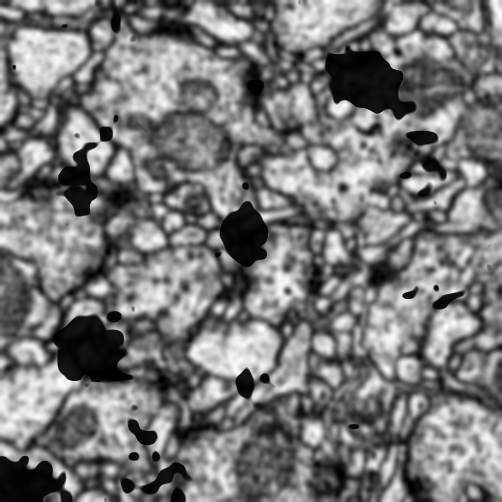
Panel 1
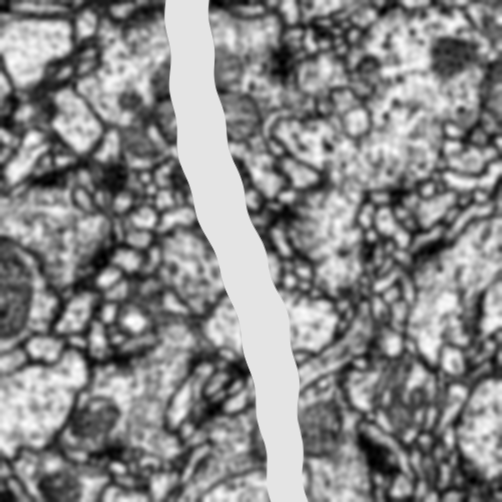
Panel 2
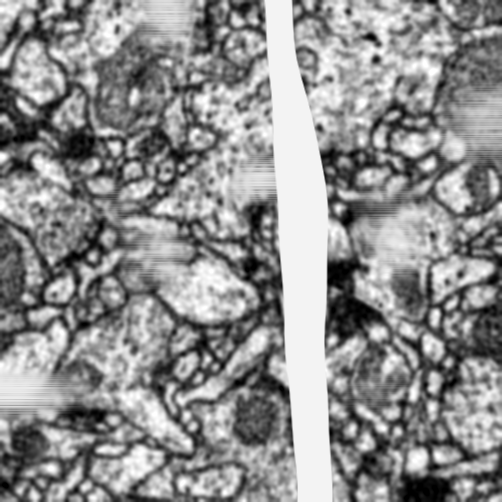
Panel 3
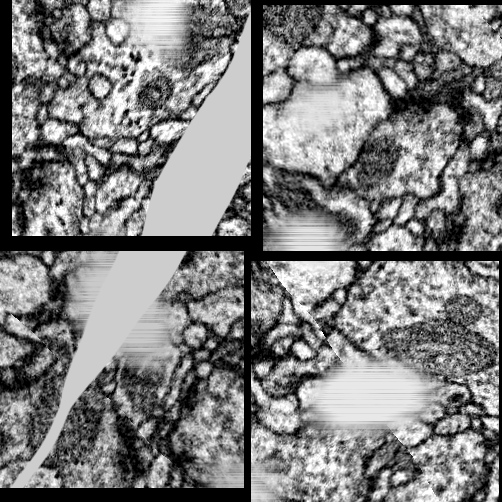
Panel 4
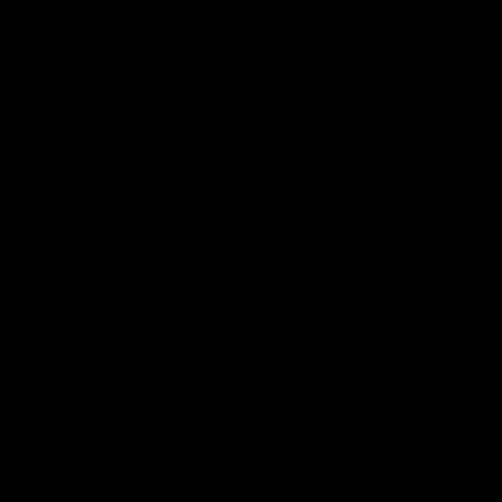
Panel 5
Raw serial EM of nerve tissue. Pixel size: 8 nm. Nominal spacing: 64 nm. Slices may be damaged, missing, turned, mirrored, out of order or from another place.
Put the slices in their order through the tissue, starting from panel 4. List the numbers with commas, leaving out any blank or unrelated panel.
4, 1, 2, 3

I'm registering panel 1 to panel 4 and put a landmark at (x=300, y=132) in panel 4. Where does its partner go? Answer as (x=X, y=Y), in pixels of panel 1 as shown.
(x=4, y=402)

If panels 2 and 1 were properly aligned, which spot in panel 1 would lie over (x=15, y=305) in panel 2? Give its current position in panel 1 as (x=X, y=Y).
(x=12, y=311)

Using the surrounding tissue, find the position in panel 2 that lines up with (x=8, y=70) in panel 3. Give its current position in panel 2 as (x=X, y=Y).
(x=42, y=110)

